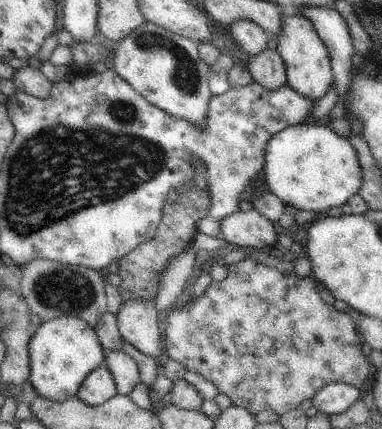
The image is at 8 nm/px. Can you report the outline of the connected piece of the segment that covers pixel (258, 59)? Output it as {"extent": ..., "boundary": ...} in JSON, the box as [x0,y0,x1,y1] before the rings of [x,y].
{"extent":[247,48,287,90],"boundary":[[[266,48],[249,56],[247,68],[253,82],[260,83],[265,89],[276,90],[287,82],[285,64],[277,50]]]}

